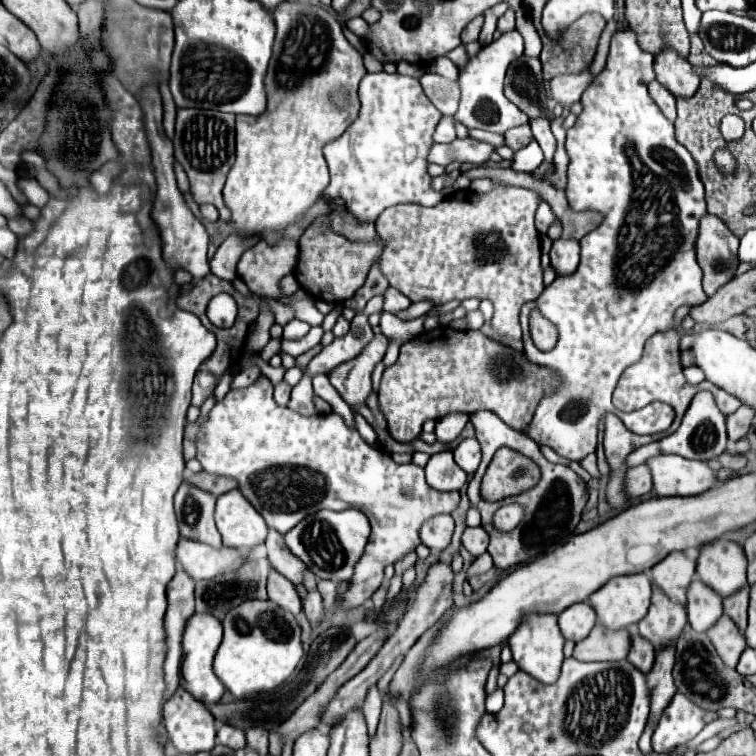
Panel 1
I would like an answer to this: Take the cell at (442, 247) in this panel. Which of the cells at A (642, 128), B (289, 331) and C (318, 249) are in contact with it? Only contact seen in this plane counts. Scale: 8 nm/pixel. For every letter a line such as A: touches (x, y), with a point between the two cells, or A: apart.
A: touches (520, 310)
B: apart
C: touches (383, 247)

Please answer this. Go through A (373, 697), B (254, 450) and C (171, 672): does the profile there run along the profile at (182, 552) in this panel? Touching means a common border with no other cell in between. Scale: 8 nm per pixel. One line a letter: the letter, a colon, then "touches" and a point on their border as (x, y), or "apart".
A: apart
B: apart
C: touches (186, 573)

